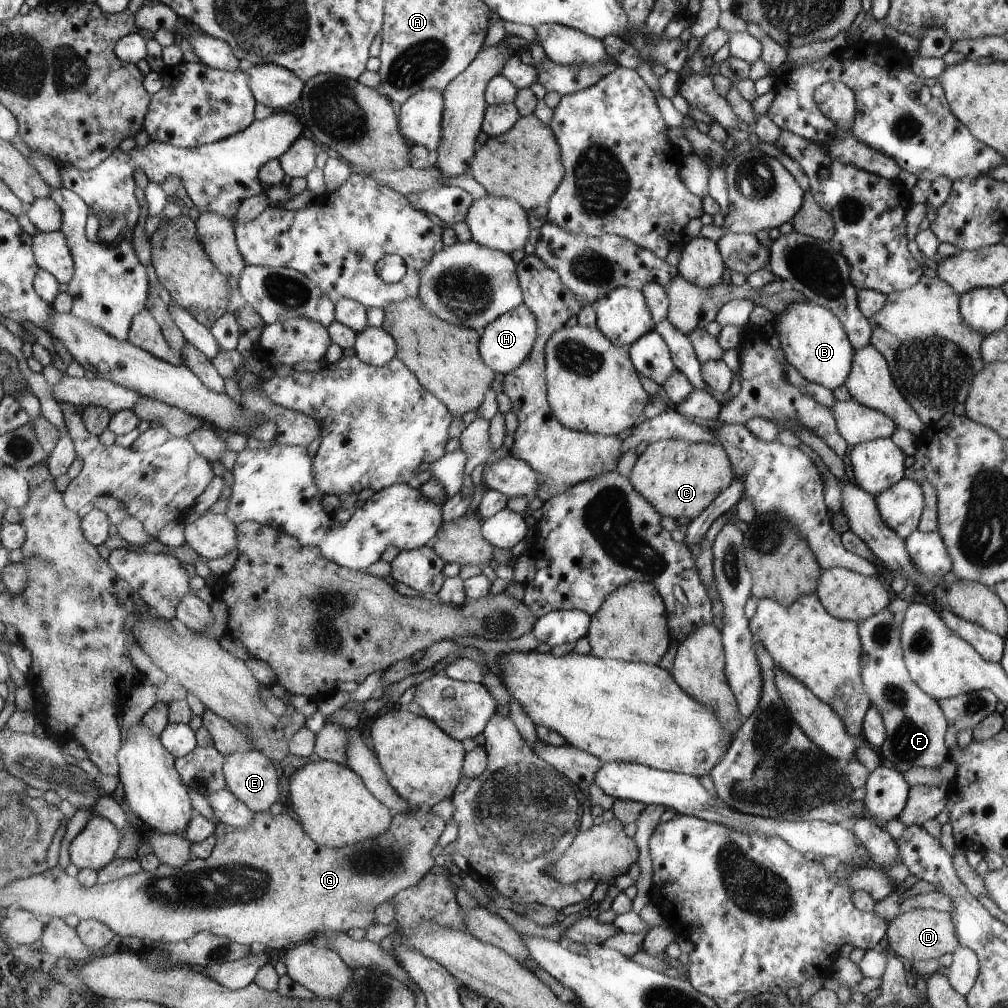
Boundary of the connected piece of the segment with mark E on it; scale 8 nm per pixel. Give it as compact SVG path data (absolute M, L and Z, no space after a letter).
M256 749L232 753L223 764L227 789L253 813L270 810L278 800L278 774L272 762Z

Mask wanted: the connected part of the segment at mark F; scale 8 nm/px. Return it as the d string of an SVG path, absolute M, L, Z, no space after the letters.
M888 608L857 623L861 641L861 677L872 705L876 705L883 718L887 740L879 748L880 757L896 771L903 773L910 767L934 768L949 758L944 735L949 722L939 701L928 696L912 682L903 659L901 626L894 623Z

